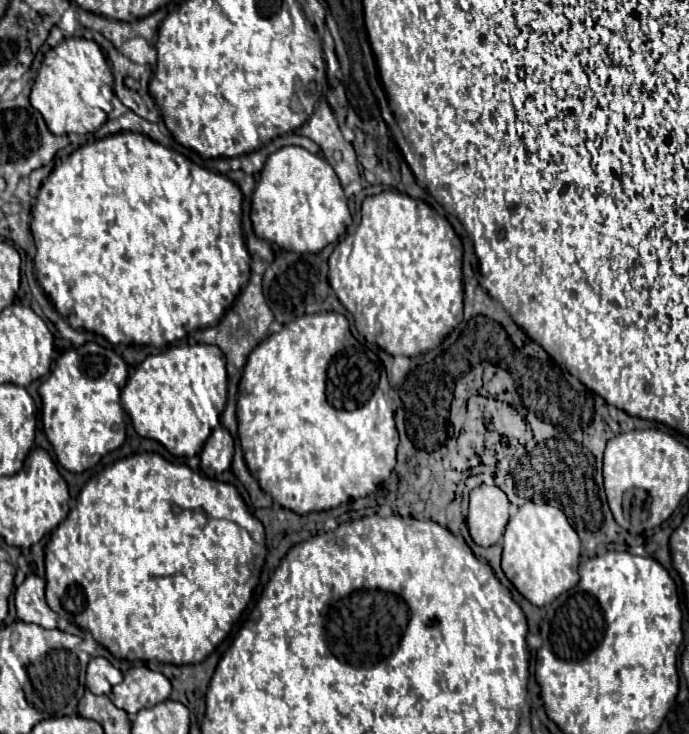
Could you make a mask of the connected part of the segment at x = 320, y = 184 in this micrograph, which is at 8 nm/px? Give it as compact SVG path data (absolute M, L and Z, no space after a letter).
M285 146L273 152L253 192L251 224L259 238L277 244L287 252L315 254L335 242L351 224L347 198L329 162L299 146Z

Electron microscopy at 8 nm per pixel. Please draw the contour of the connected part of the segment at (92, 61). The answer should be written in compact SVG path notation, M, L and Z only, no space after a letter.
M65 38L41 64L31 90L31 106L43 114L53 134L89 134L107 120L113 97L113 74L99 46L85 38Z

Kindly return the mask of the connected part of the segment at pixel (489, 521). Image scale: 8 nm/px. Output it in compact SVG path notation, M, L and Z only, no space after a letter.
M477 486L469 496L467 526L475 544L493 546L503 536L509 520L509 500L497 486Z

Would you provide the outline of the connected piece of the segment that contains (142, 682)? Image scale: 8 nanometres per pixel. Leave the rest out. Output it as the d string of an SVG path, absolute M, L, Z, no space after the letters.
M141 666L127 670L123 682L113 686L111 700L117 708L133 716L143 708L153 708L161 700L167 700L169 694L171 682L161 672Z

